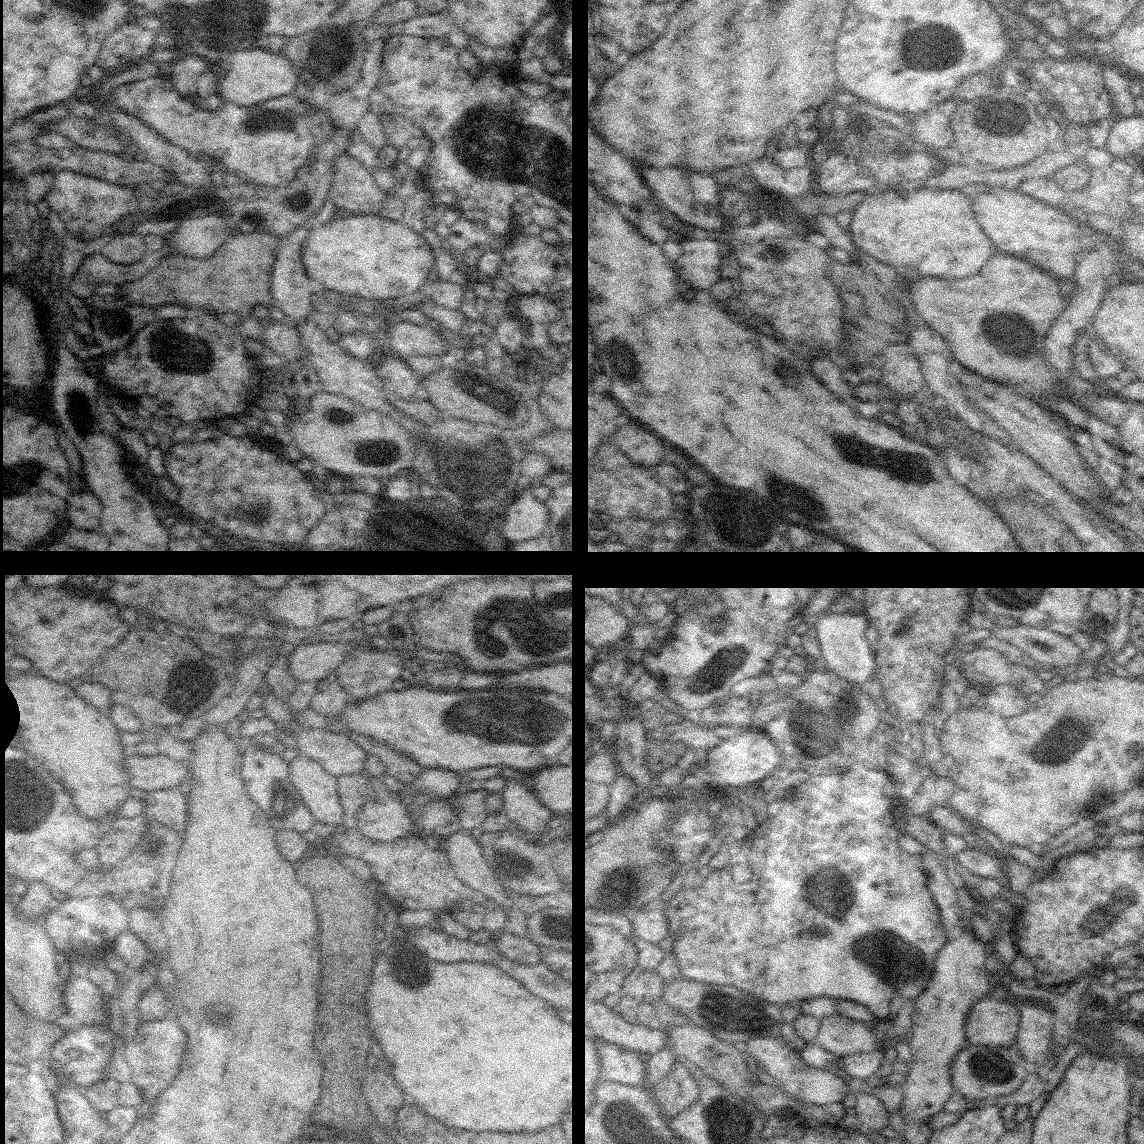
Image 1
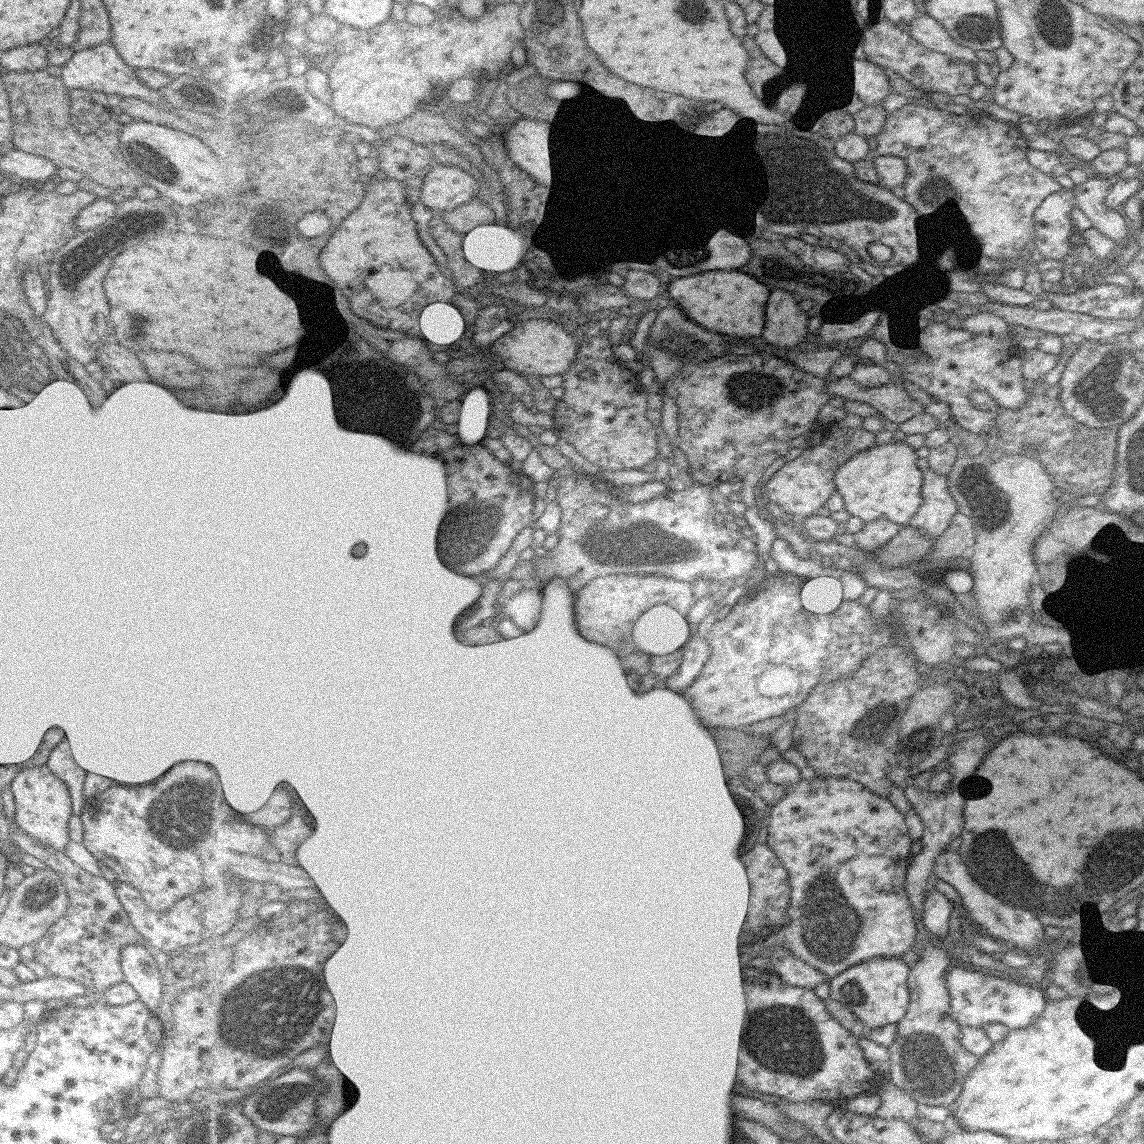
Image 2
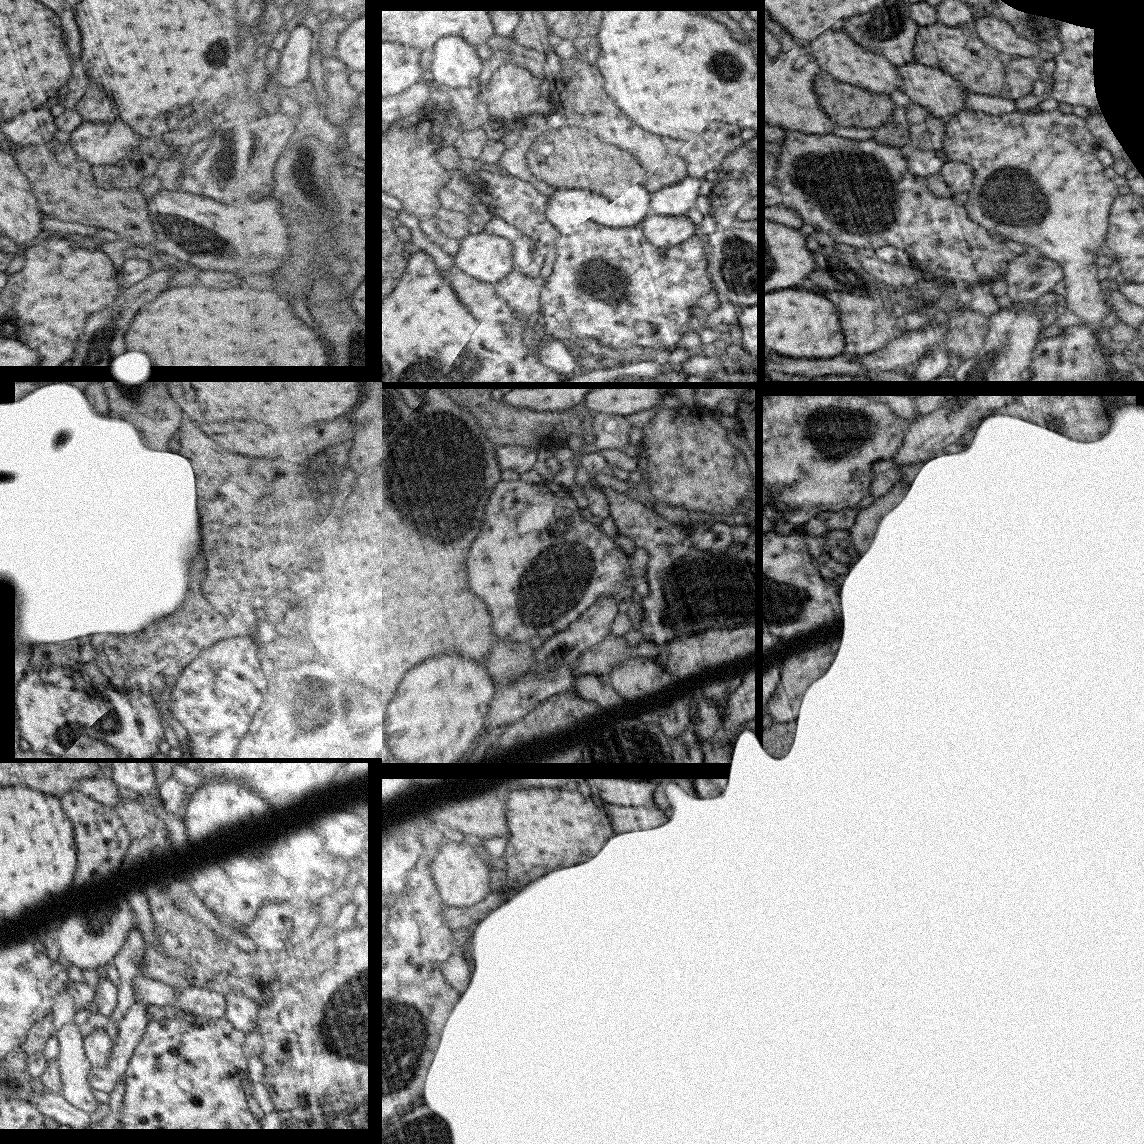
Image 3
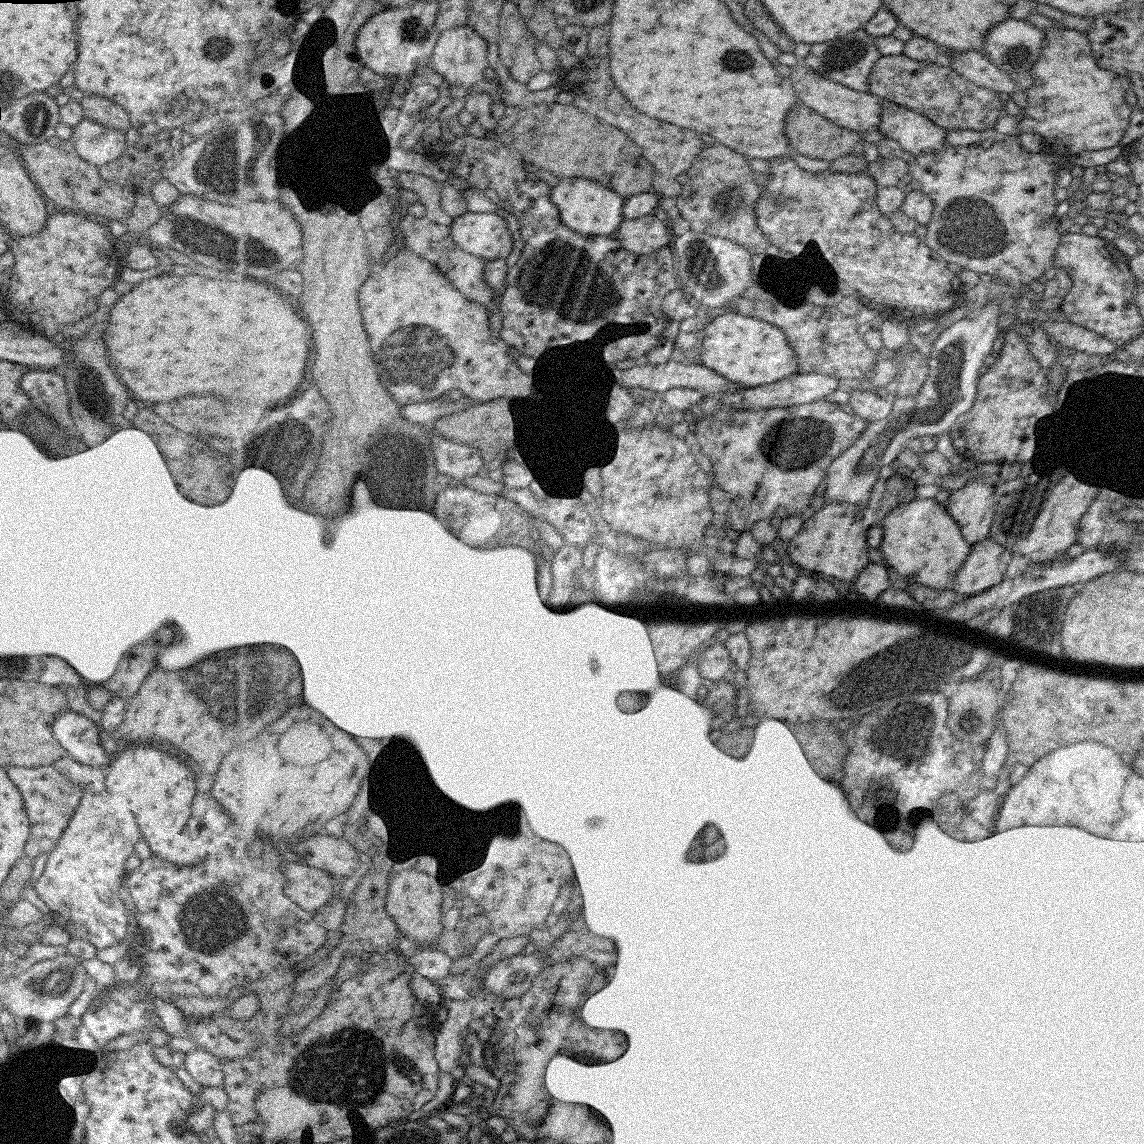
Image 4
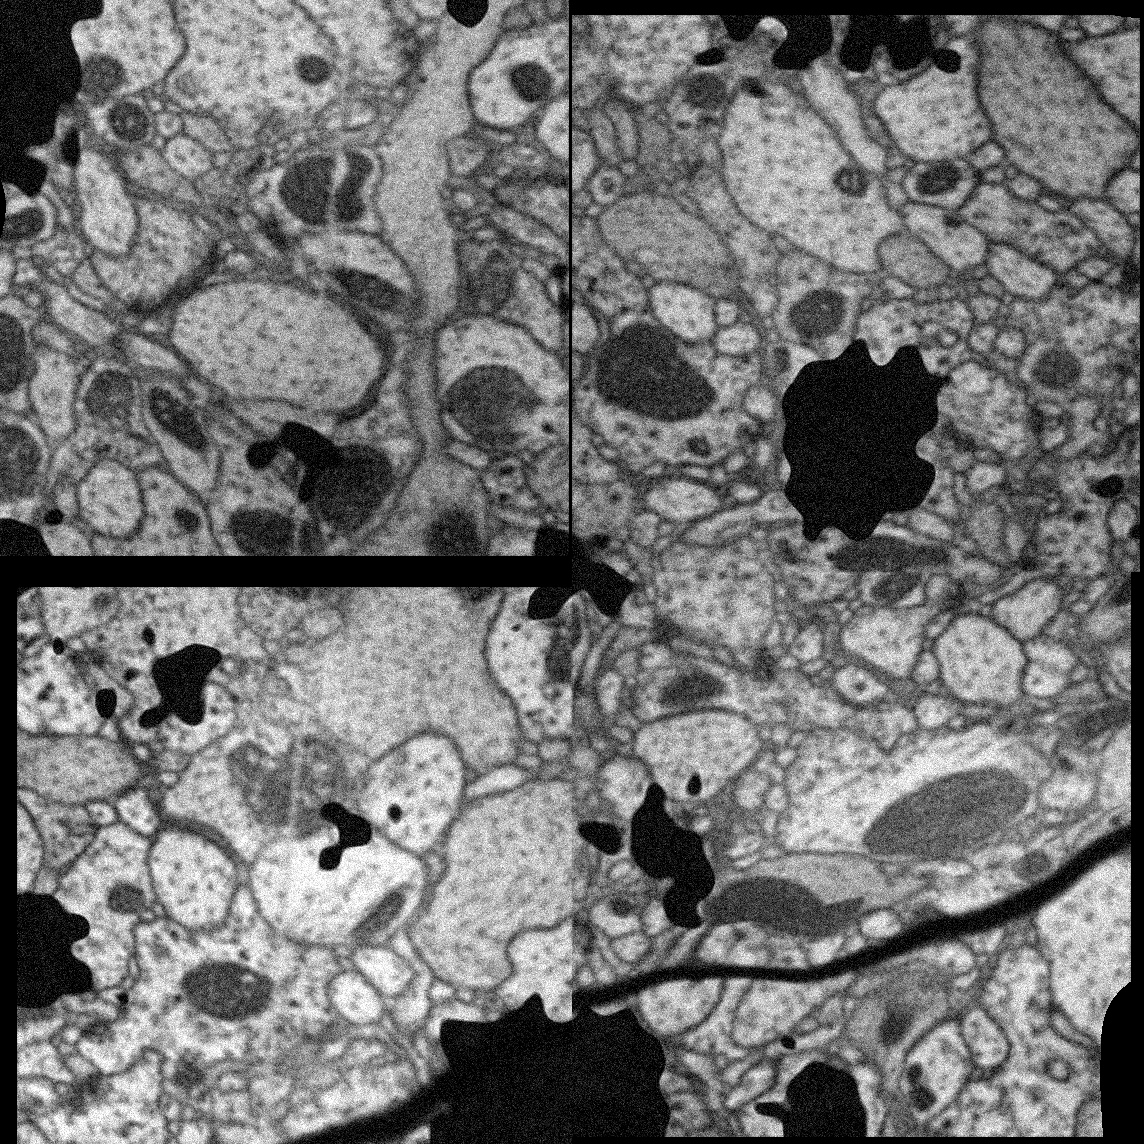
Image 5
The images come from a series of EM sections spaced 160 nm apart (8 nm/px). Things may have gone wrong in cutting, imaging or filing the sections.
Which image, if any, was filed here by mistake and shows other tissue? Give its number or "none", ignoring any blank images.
1

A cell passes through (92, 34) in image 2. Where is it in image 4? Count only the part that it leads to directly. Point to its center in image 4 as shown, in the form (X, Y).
(97, 109)

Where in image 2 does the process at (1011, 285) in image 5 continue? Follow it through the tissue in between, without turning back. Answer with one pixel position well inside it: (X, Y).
(872, 83)

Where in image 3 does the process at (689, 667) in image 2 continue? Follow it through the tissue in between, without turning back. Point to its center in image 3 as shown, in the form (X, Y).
(747, 704)

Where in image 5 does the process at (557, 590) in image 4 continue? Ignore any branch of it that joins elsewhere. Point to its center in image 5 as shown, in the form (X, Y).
(630, 615)

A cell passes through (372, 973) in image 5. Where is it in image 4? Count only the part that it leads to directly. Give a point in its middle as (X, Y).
(339, 858)

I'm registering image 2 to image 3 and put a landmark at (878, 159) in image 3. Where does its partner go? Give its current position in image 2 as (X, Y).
(819, 151)

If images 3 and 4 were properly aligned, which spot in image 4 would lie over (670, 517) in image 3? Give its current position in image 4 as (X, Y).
(613, 534)

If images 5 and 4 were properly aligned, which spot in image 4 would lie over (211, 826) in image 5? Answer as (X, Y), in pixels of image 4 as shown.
(164, 754)

